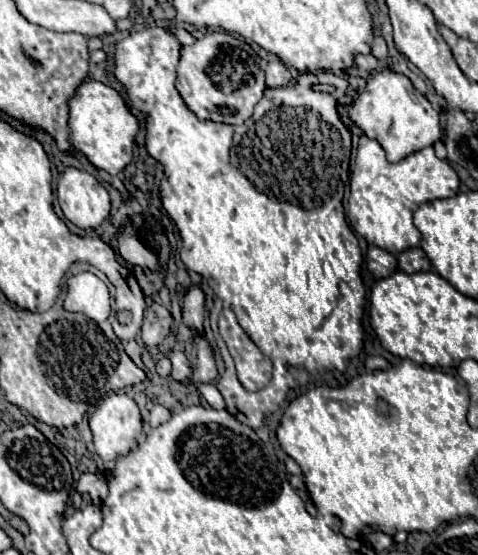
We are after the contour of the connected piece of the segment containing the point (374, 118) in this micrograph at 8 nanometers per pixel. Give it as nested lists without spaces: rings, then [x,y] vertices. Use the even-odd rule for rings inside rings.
[[[377,70],[367,78],[365,86],[357,90],[357,98],[347,106],[351,122],[369,138],[377,140],[387,154],[389,162],[399,162],[415,150],[431,146],[441,138],[439,112],[429,104],[429,100],[413,88],[411,80],[403,74]]]

